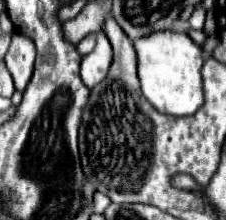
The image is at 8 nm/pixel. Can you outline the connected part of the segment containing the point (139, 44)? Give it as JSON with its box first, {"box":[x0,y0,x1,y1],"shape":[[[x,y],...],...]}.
{"box":[135,32,205,116],"shape":[[[153,32],[145,40],[135,40],[137,50],[137,72],[141,80],[143,96],[151,106],[169,116],[193,116],[205,104],[203,92],[203,50],[189,38],[187,32]]]}

